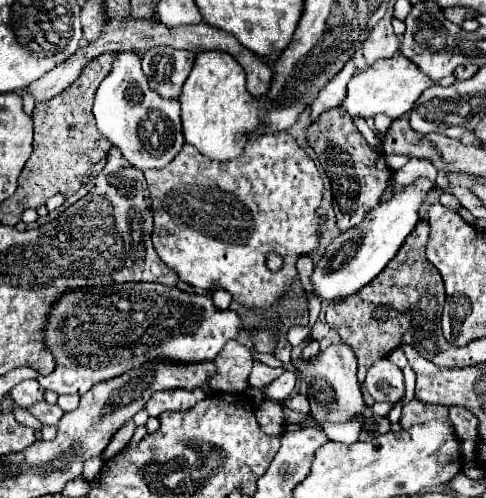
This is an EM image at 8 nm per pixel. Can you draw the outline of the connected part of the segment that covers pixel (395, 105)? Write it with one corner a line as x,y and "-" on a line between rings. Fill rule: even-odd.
402,55
380,59
372,67
356,73
350,79
340,109
344,109
348,115
356,115
362,119
374,117
378,113
386,113
388,117
402,117
406,111
412,109
416,99
430,85
436,85
436,81
428,81
428,77
424,77
424,73
420,73
420,69
416,69
416,65
412,65
412,61
404,59

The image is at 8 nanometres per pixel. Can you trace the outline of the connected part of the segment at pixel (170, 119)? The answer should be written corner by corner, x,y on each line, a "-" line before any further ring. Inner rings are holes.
134,51
116,55
110,75
100,83
94,99
94,117
98,129
112,145
116,145
124,159
140,169
162,169
182,149
184,135
180,125
180,103
168,101
152,93
140,69
140,57

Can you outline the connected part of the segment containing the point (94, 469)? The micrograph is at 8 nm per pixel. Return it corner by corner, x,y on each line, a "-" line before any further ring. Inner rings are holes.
96,457
96,459
92,459
92,461
88,461
84,465
84,473
82,475
88,481
100,481
102,479
102,467
104,467
104,461
100,457

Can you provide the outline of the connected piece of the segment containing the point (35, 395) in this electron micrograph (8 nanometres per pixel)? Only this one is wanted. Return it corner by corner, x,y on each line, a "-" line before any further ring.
30,379
30,381
22,381
18,383
12,391
10,391
12,399
16,401
16,405
20,407
30,407
34,405
36,401
42,401
44,399
44,389
40,387
40,383
36,379

